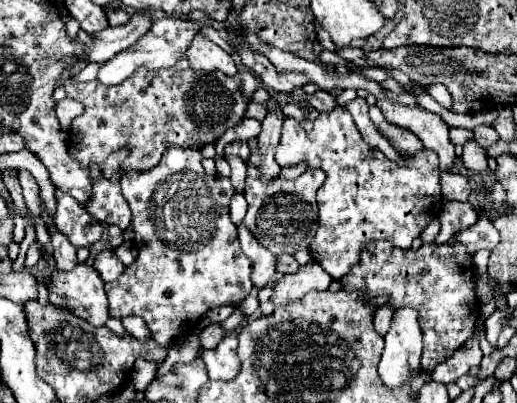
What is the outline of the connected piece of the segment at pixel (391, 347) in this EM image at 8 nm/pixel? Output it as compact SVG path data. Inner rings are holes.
M412 307L396 309L384 341L386 345L378 365L378 373L388 387L396 387L402 385L410 377L410 373L420 367L420 313Z

